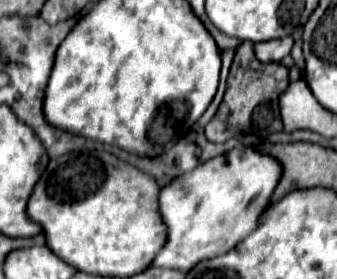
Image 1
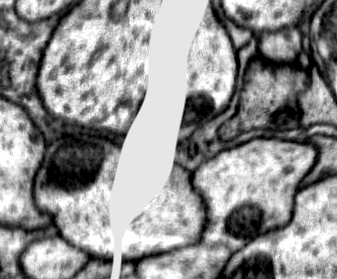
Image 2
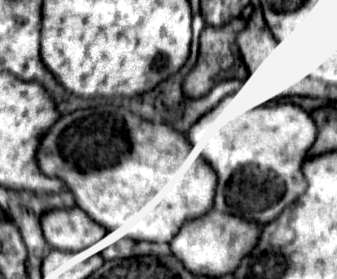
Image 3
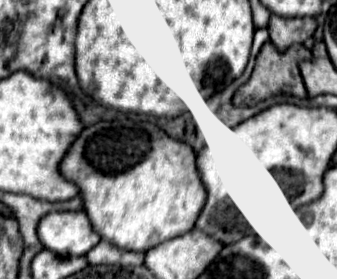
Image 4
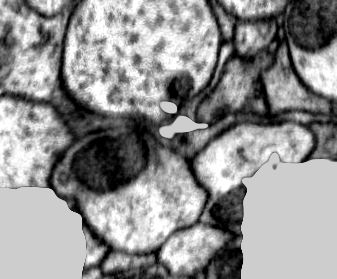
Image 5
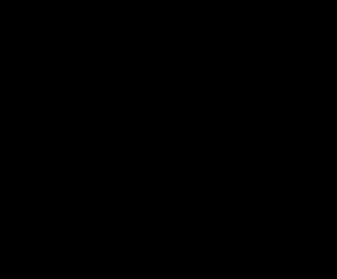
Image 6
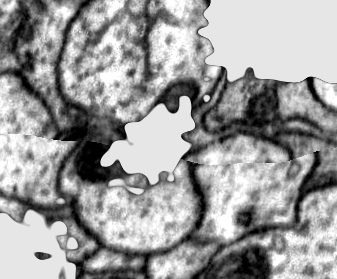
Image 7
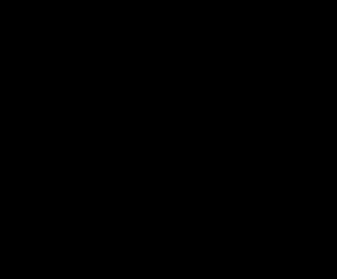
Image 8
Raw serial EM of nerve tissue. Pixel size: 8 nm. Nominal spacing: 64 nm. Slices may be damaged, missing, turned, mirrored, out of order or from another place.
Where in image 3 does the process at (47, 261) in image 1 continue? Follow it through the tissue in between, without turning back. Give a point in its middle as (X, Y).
(72, 231)

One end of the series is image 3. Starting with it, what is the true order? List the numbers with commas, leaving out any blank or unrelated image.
3, 5, 4, 2, 7, 1

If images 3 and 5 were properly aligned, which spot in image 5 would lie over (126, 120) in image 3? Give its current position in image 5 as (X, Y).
(149, 140)

